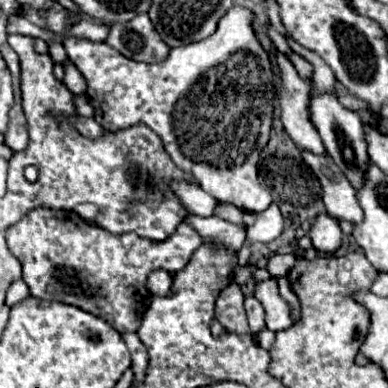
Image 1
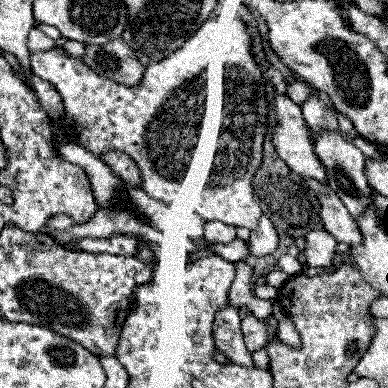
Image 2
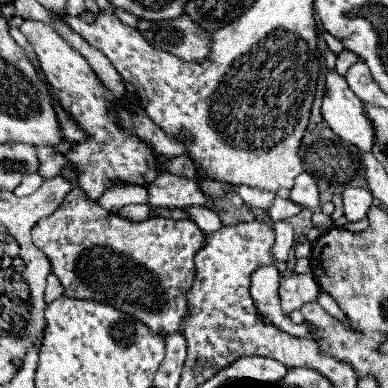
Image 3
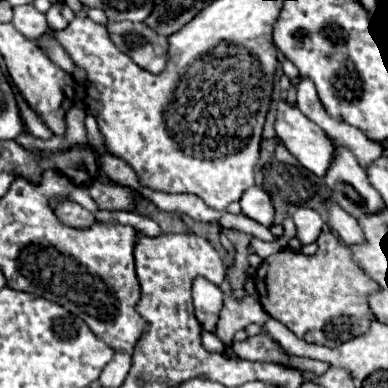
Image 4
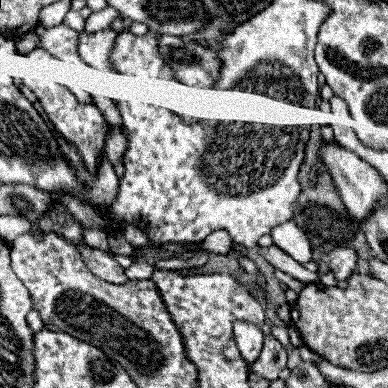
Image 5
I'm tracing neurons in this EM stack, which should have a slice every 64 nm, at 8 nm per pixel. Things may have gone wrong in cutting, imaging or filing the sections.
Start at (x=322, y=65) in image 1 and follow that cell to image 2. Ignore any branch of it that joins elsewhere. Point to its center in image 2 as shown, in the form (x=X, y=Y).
(x=320, y=117)

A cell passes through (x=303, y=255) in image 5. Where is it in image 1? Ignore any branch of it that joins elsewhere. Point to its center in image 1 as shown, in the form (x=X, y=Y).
(x=270, y=223)

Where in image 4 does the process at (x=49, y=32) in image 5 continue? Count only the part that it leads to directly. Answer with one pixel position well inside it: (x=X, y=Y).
(x=29, y=21)

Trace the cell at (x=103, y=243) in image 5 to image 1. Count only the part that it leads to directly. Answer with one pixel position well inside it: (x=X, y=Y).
(x=63, y=259)

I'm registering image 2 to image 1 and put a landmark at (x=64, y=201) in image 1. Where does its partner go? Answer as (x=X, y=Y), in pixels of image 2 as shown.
(x=38, y=223)

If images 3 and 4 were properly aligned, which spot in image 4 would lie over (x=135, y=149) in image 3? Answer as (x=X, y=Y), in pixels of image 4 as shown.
(x=79, y=152)

